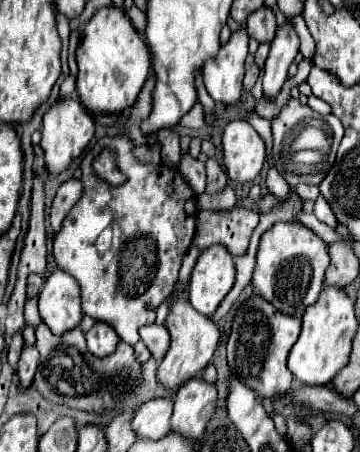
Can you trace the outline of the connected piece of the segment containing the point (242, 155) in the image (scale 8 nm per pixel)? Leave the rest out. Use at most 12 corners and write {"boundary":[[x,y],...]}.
{"boundary":[[248,121],[222,135],[222,163],[248,183],[266,161],[266,145]]}

